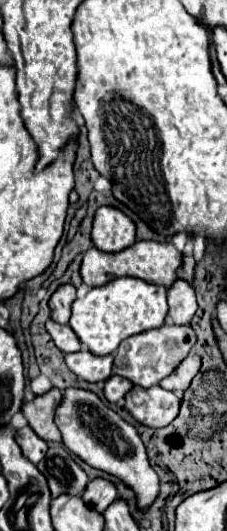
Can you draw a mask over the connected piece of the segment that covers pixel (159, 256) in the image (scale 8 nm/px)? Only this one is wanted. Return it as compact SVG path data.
M136 241L132 247L118 251L116 255L108 255L106 251L90 247L84 253L84 259L80 265L80 277L90 287L100 287L100 285L104 285L116 277L124 277L124 275L140 277L144 281L152 281L152 283L170 287L172 281L176 279L176 269L180 267L180 263L182 263L180 251L172 243L162 243L162 241Z

